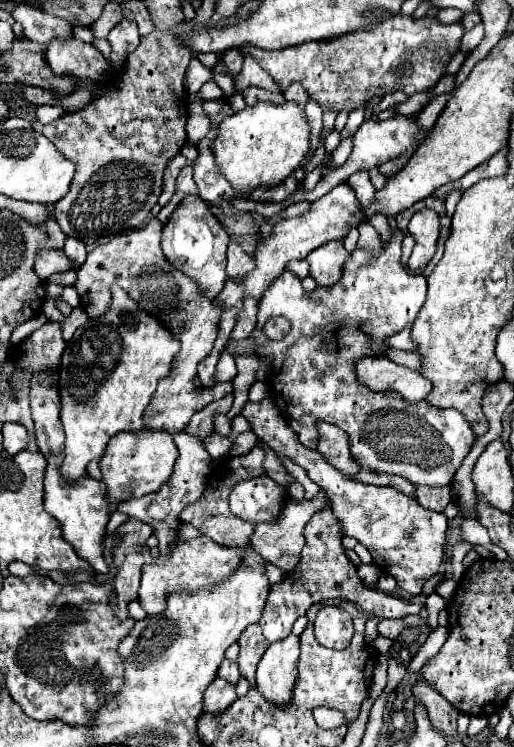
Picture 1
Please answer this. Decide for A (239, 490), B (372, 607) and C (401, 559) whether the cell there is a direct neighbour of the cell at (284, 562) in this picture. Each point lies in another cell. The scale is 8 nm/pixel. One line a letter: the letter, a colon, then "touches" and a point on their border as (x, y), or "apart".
A: touches (276, 515)
B: touches (304, 537)
C: touches (327, 495)

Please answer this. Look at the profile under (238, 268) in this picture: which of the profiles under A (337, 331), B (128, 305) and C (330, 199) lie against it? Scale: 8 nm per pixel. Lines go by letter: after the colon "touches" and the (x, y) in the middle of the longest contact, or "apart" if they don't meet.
A: apart
B: apart
C: touches (254, 265)

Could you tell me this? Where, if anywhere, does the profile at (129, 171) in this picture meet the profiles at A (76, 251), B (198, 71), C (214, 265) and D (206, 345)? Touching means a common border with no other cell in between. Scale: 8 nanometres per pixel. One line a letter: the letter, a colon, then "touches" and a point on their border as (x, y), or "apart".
A: touches (77, 237)
B: touches (184, 77)
C: apart
D: touches (142, 225)

